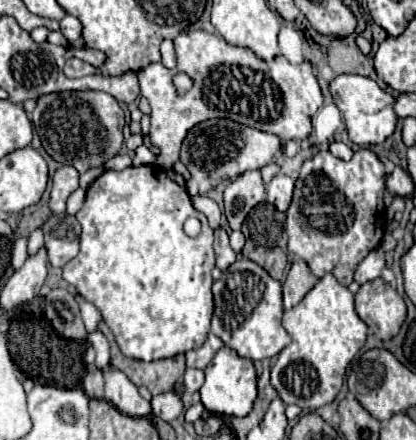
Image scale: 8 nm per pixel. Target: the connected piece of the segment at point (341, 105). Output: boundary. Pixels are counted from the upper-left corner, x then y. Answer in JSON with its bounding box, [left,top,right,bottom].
[331,74,397,146]

